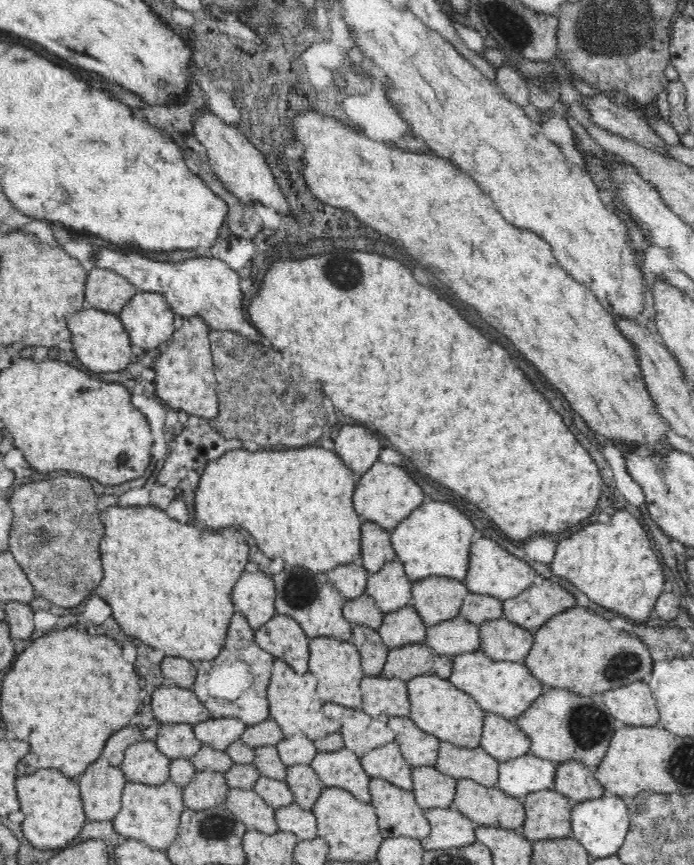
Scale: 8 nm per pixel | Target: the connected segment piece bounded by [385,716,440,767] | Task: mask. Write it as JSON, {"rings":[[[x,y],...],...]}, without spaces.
{"rings":[[[385,717],[395,734],[395,742],[411,767],[433,766],[438,758],[439,739],[424,732],[410,717]]]}

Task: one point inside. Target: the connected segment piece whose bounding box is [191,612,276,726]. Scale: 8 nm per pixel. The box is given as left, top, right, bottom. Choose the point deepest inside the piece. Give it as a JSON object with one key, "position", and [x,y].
{"position":[233,684]}

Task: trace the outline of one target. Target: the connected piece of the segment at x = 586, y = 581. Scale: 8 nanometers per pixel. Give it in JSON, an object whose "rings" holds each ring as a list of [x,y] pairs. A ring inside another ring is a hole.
{"rings":[[[618,510],[610,518],[604,518],[604,522],[606,524],[600,524],[600,522],[590,524],[582,532],[572,534],[570,538],[564,538],[562,542],[558,542],[549,568],[552,574],[566,578],[576,588],[580,588],[590,600],[594,600],[594,603],[620,616],[631,618],[637,623],[644,623],[650,616],[650,612],[654,610],[656,598],[663,594],[664,568],[652,550],[647,532],[630,512]]]}

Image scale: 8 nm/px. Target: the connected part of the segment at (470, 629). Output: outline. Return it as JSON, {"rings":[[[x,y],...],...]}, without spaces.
{"rings":[[[456,616],[427,627],[424,643],[440,655],[455,656],[467,651],[478,651],[478,630],[479,625],[462,616]]]}

